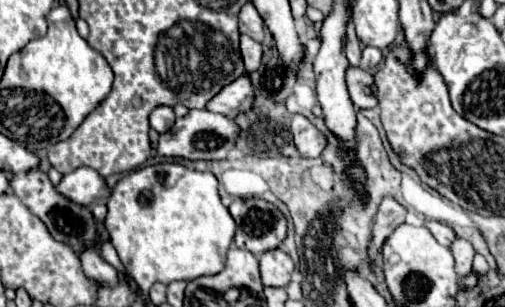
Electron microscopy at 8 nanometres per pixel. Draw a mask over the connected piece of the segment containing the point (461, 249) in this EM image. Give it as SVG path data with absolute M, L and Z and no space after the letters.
M456 239L450 249L452 249L452 255L454 255L454 259L456 259L456 273L458 273L460 277L466 275L466 273L470 273L470 271L472 271L474 247L472 247L468 241L464 241L464 239Z

